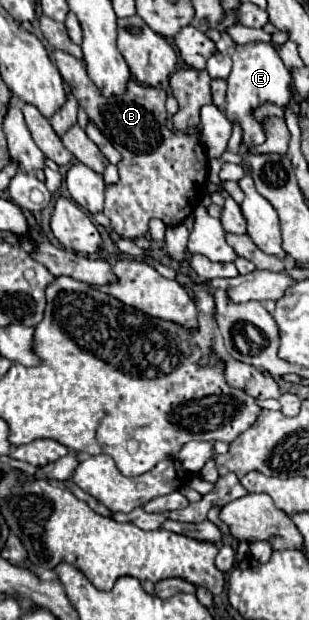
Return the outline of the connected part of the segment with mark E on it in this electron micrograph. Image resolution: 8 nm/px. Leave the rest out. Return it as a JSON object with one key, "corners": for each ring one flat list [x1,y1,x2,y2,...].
{"corners":[[248,42,232,50,232,72,228,76,226,90,226,118,242,128,242,148,250,150,266,140,262,124,254,118,254,110,264,104,276,104,284,108,292,98,292,74,284,66,278,54,278,46,270,42]]}

